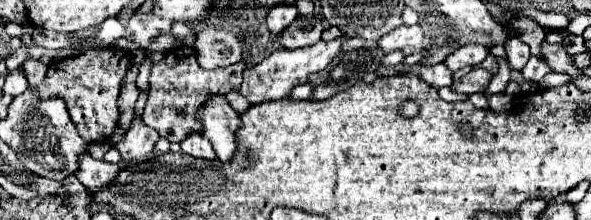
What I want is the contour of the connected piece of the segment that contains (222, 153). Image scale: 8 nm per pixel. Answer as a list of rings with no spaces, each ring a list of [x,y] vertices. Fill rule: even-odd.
[[[208,95],[198,107],[196,119],[202,125],[206,139],[212,143],[216,157],[220,161],[230,161],[236,149],[234,131],[240,125],[240,117],[230,107],[228,99],[222,95]]]

